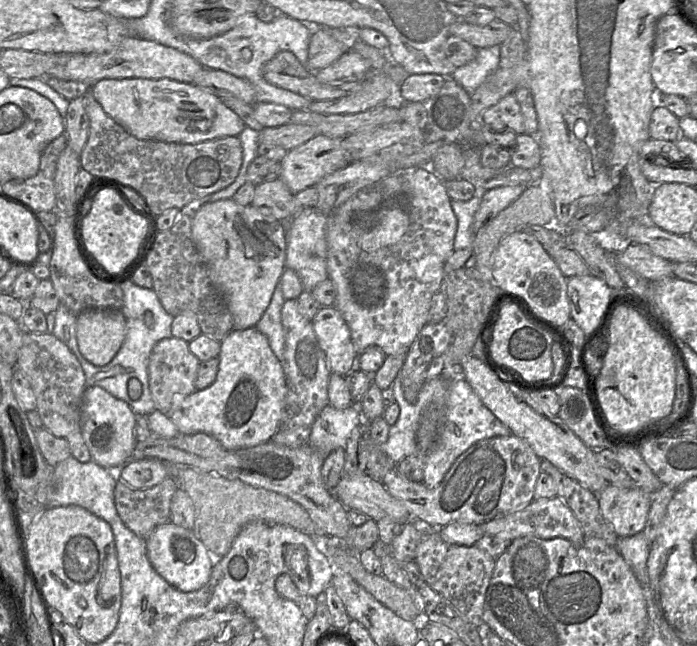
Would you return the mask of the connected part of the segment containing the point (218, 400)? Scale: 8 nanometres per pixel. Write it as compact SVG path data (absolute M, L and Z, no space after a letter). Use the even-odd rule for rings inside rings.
M251 327L233 329L221 341L219 367L215 381L202 390L186 396L178 408L167 413L180 434L206 433L218 440L227 450L249 448L270 441L277 431L287 396L286 376L282 362L273 353L267 338Z

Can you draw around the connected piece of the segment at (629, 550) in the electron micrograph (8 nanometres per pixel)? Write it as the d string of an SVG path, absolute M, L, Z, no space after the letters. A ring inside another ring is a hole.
M643 531L629 537L618 538L616 548L641 586L646 589L649 586L648 557L650 543Z

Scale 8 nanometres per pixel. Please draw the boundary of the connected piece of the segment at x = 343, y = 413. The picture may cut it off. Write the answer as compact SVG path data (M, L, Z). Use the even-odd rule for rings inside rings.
M328 404L318 415L309 444L325 457L337 448L344 448L351 432L362 426L362 415L357 405L336 409Z

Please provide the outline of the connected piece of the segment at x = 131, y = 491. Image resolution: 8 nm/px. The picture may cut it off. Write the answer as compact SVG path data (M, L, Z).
M173 476L147 489L135 489L118 479L114 490L117 513L137 536L146 539L158 526L170 521L171 499L180 488Z

